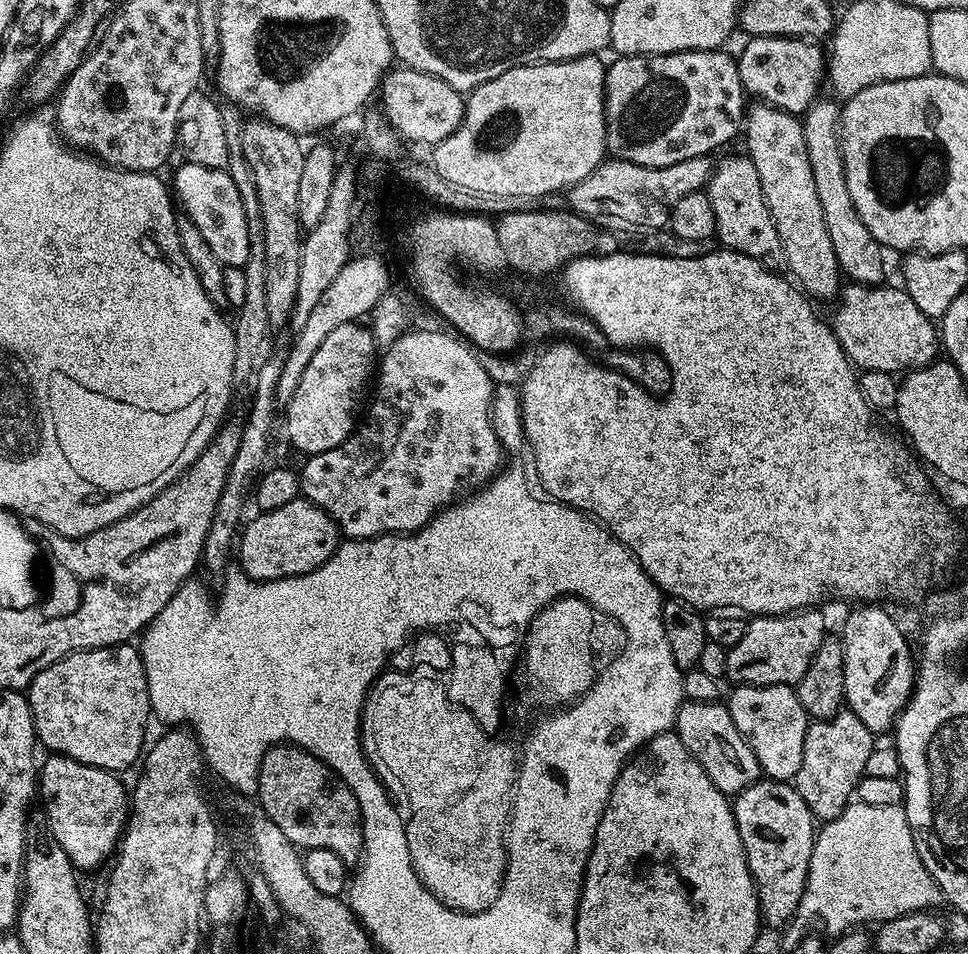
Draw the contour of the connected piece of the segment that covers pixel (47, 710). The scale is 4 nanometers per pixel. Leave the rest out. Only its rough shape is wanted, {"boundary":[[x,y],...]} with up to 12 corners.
{"boundary":[[131,643],[70,652],[26,695],[49,753],[115,773],[150,721]]}

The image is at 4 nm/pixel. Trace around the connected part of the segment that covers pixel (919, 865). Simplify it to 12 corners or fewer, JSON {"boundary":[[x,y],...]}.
{"boundary":[[849,803],[817,831],[797,921],[935,909],[903,807]]}

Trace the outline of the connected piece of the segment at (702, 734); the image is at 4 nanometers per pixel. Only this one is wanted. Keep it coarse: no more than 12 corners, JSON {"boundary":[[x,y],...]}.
{"boundary":[[723,703],[681,704],[674,731],[710,782],[739,794],[761,779]]}

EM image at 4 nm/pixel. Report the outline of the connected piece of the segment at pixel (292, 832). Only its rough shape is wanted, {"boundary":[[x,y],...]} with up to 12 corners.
{"boundary":[[295,744],[262,758],[258,803],[297,849],[359,865],[346,782]]}

